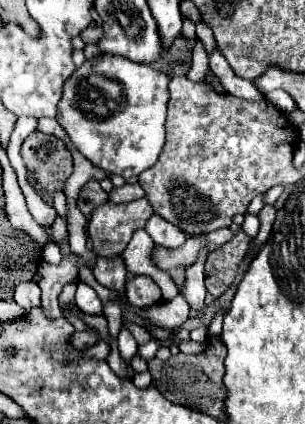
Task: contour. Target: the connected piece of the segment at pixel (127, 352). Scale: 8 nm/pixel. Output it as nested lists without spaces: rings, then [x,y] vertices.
[[[123,328],[119,332],[119,336],[117,336],[117,342],[119,342],[119,352],[121,352],[123,360],[129,362],[137,354],[137,348],[139,348],[137,342],[135,342],[135,338],[133,338],[133,334],[127,328]]]

